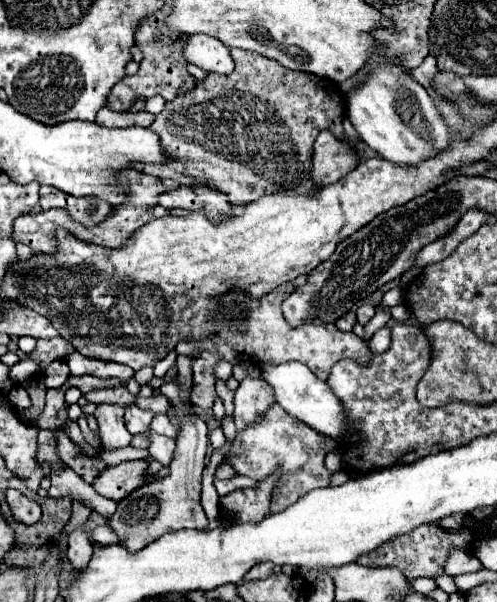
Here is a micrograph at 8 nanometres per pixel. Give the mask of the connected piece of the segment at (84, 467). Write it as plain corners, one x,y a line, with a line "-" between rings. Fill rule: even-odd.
62,429
54,430
57,439
56,448
64,448
65,456
60,456
60,460
64,460
78,476
82,476
88,484
90,480
94,480
94,476
106,468
104,462
96,460
96,458
86,458
86,456
78,456
76,449
71,440
68,438
65,431

